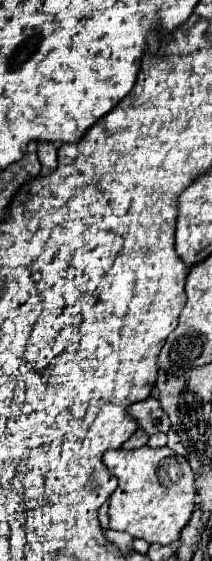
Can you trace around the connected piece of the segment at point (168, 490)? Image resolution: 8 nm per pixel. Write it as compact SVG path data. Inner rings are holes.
M138 447L132 451L126 449L112 449L104 453L104 463L112 471L112 475L118 479L116 491L110 495L110 529L114 531L124 531L132 535L134 539L144 539L148 543L158 543L158 545L172 545L180 539L180 531L188 525L196 503L196 487L194 487L194 473L188 465L188 461L182 455L176 455L168 447Z

